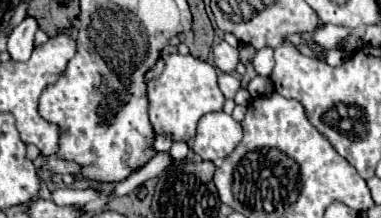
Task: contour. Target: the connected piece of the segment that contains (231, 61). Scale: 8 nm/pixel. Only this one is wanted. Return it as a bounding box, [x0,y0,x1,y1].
[214,41,238,73]

